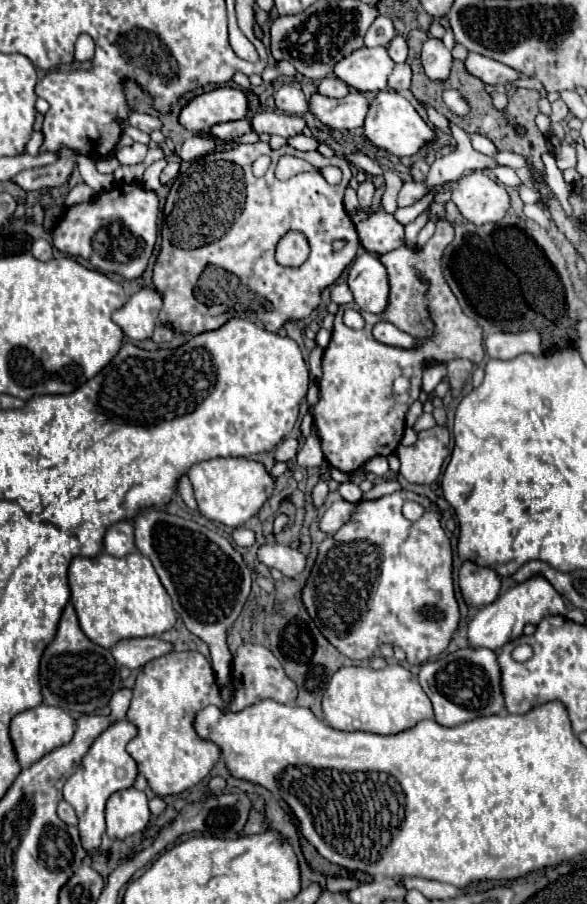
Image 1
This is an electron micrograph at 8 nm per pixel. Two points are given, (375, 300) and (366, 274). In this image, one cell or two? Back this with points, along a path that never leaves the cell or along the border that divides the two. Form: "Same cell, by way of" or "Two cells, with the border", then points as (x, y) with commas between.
Same cell, by way of (376, 289)

